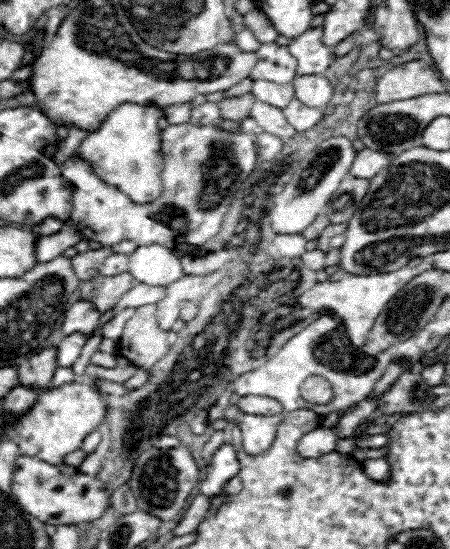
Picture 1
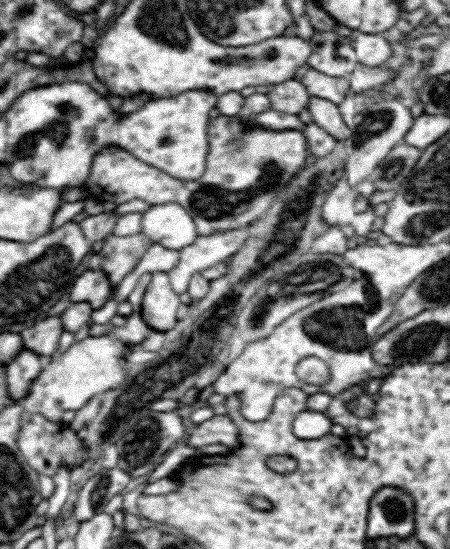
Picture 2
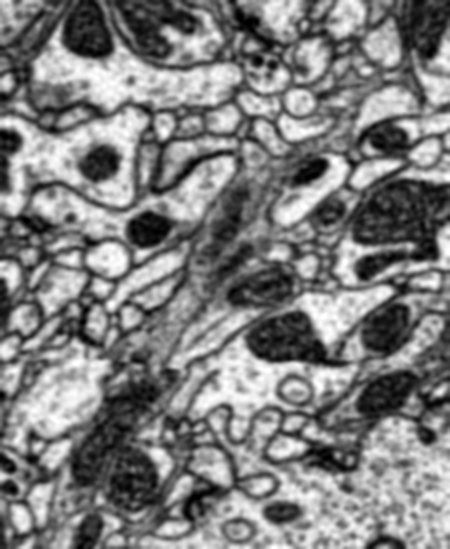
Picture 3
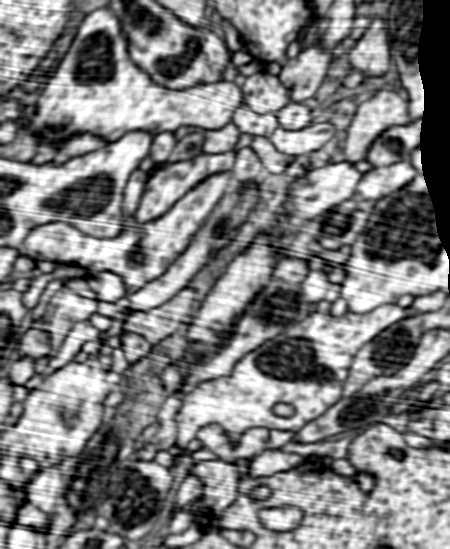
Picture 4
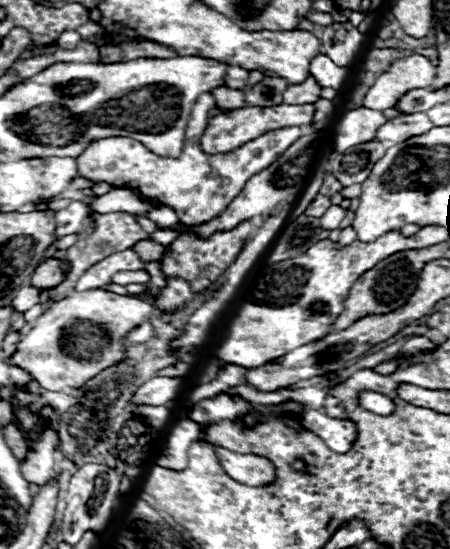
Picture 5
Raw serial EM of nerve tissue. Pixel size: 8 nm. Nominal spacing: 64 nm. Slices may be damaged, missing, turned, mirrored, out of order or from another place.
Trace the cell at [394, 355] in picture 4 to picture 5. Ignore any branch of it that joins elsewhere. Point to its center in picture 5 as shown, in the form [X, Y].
[379, 291]

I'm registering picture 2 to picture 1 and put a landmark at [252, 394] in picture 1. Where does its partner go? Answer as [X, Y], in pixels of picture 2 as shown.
[248, 368]

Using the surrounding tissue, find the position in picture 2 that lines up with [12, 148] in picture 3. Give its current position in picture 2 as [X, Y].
[80, 118]

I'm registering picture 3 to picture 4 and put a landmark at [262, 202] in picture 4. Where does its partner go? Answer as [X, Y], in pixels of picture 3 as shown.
[271, 188]

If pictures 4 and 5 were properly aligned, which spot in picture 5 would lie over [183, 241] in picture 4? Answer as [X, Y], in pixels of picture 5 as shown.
[247, 180]

